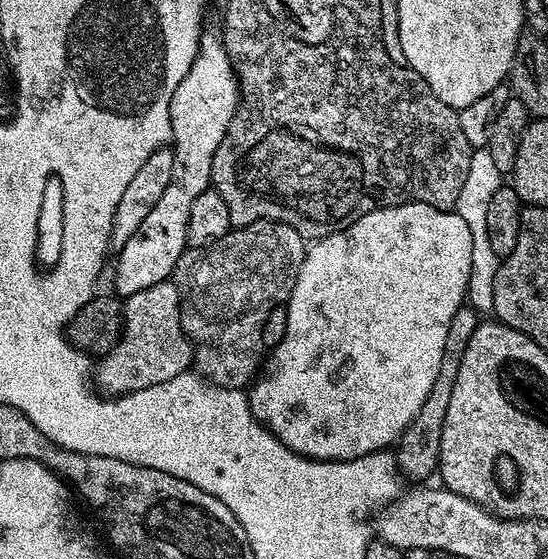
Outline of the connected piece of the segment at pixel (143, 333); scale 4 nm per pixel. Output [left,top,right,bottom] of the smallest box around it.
[97,282,193,396]

